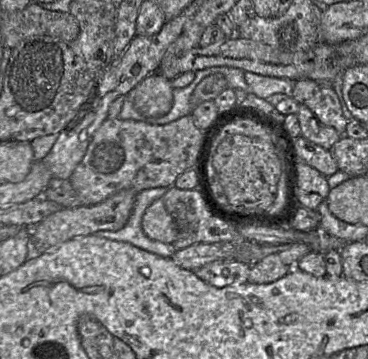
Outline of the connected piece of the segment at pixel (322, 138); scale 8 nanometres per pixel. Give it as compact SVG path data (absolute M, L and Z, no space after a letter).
M299 104L297 116L301 136L325 149L330 149L343 136L335 128L320 122L306 105Z

